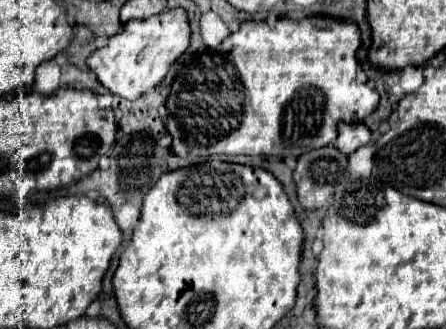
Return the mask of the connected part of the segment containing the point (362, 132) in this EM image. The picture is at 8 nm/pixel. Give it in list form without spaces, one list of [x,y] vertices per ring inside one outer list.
[[[345,123],[339,125],[339,137],[335,141],[335,147],[341,149],[341,153],[353,153],[359,147],[367,145],[371,139],[371,131],[363,123]]]

